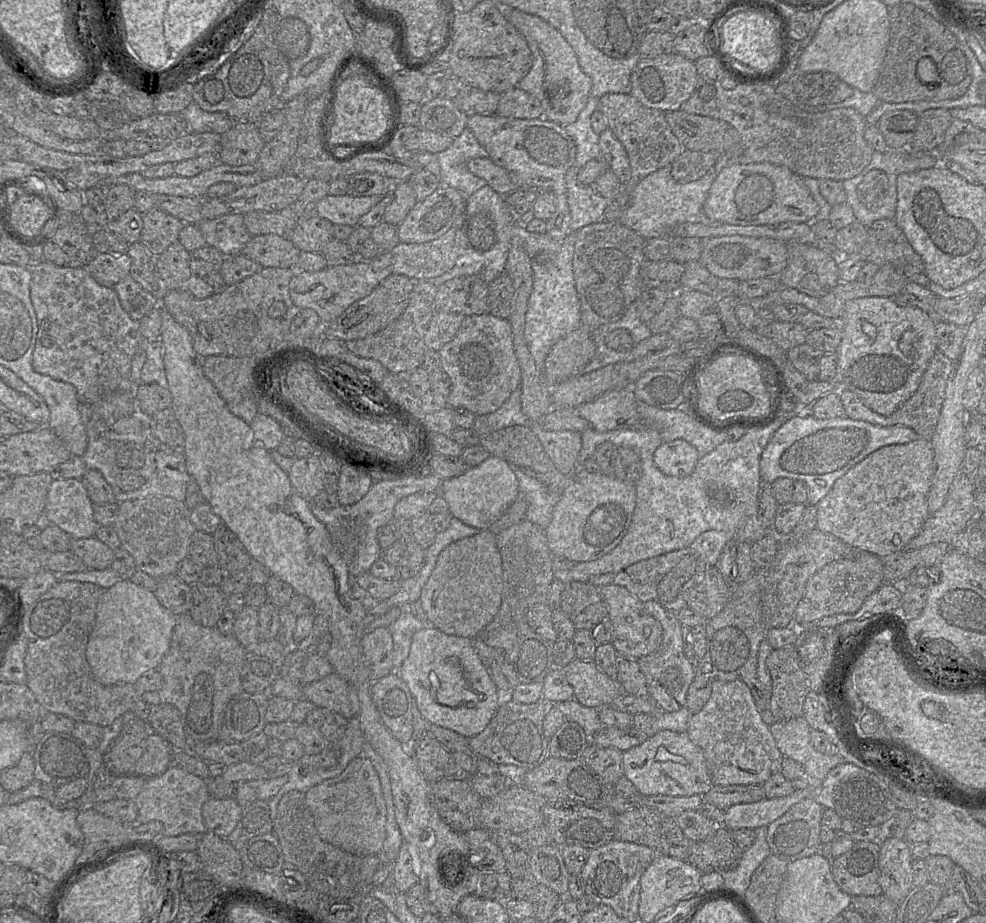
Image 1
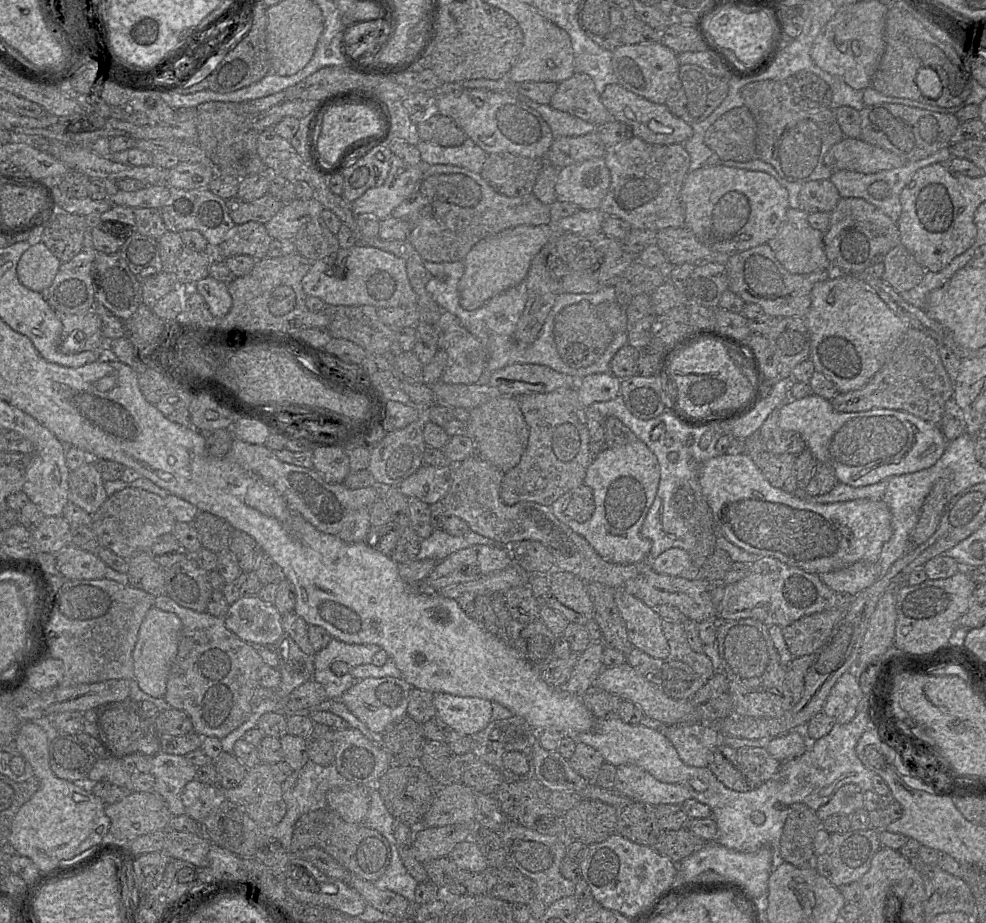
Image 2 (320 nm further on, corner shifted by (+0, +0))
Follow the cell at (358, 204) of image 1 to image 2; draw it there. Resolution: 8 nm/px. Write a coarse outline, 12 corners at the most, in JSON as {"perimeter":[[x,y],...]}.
{"perimeter":[[393,155],[385,182],[352,202],[380,221],[410,196],[423,164]]}

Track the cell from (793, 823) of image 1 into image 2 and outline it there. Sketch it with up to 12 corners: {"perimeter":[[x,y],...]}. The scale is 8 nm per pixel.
{"perimeter":[[789,806],[778,860],[816,869],[813,840],[822,827],[816,811]]}

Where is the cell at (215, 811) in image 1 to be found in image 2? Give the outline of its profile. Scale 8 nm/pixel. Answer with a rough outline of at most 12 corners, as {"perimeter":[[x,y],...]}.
{"perimeter":[[188,782],[185,814],[201,822],[224,800],[219,785]]}

